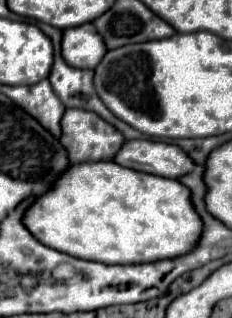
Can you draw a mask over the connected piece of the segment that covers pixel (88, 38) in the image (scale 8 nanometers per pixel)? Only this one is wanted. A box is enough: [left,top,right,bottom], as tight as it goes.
[63,24,107,68]

